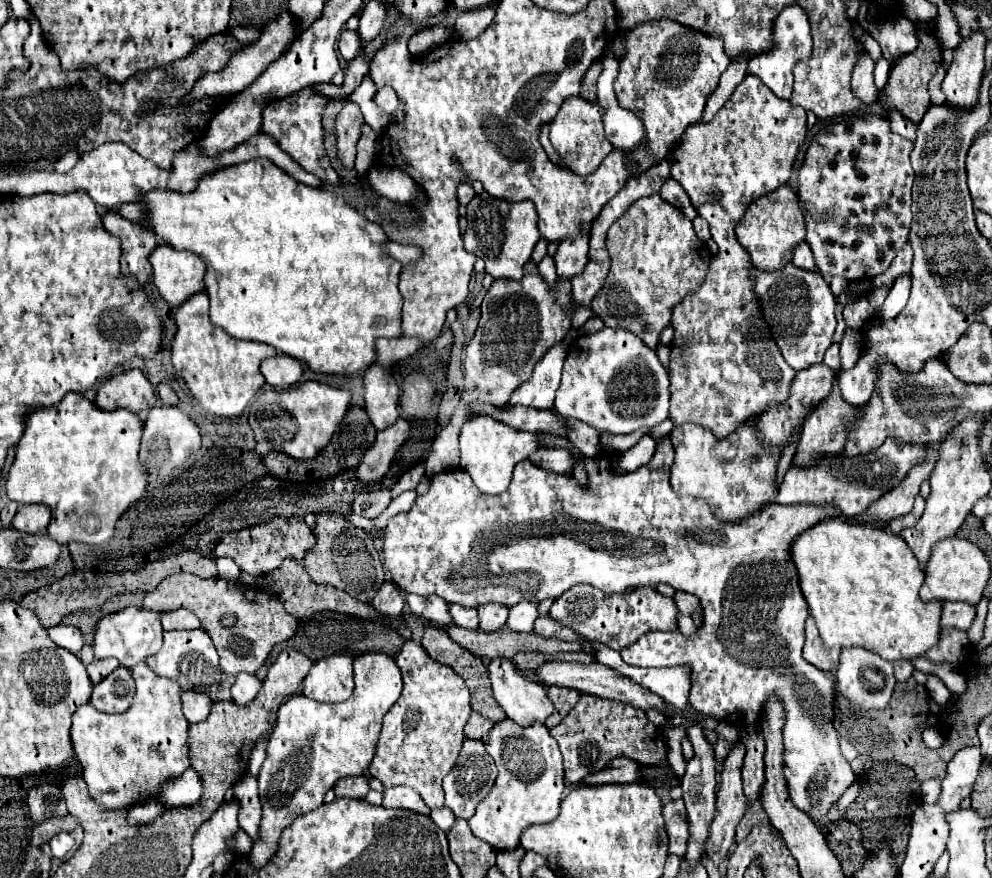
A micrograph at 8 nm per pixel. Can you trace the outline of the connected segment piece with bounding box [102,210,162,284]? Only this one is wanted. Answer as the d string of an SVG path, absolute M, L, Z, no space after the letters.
M114 210L106 212L102 224L122 240L122 274L134 274L140 280L140 284L144 284L152 272L148 256L162 242L156 238L154 232L146 230L140 222L130 222Z

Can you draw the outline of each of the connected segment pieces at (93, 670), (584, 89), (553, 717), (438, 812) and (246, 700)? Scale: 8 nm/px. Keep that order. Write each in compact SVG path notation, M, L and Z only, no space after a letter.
M104 658L104 660L94 660L92 664L88 664L88 676L92 680L92 684L104 680L110 672L114 672L120 666L120 662L116 662L116 658Z
M596 60L592 63L590 68L587 70L584 78L582 79L581 96L588 100L594 101L597 99L597 78L602 72L602 64L600 60Z
M550 686L548 688L548 696L550 700L554 702L554 712L548 716L548 720L544 722L548 728L554 728L570 710L572 706L576 704L578 700L578 692L572 690L572 688L560 688L560 686Z
M444 806L444 808L432 810L430 818L432 818L445 833L448 833L451 830L452 824L454 824L454 820L456 820L456 816L452 814L452 810L448 810L446 806Z
M240 674L236 676L236 682L232 686L232 702L236 702L238 706L246 706L254 700L254 696L258 694L262 682L252 676L252 674Z

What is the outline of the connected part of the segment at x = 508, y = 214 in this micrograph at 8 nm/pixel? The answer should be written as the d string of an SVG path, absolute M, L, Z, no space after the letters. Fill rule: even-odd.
M488 192L478 194L468 204L468 230L464 234L464 246L468 252L474 252L478 258L486 262L486 272L498 278L520 280L522 268L530 260L536 242L540 240L540 232L536 226L536 208L532 202L504 202L490 198Z

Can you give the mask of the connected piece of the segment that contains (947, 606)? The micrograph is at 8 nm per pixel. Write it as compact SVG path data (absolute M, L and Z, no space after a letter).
M944 602L942 626L968 630L976 618L976 606L968 602Z

